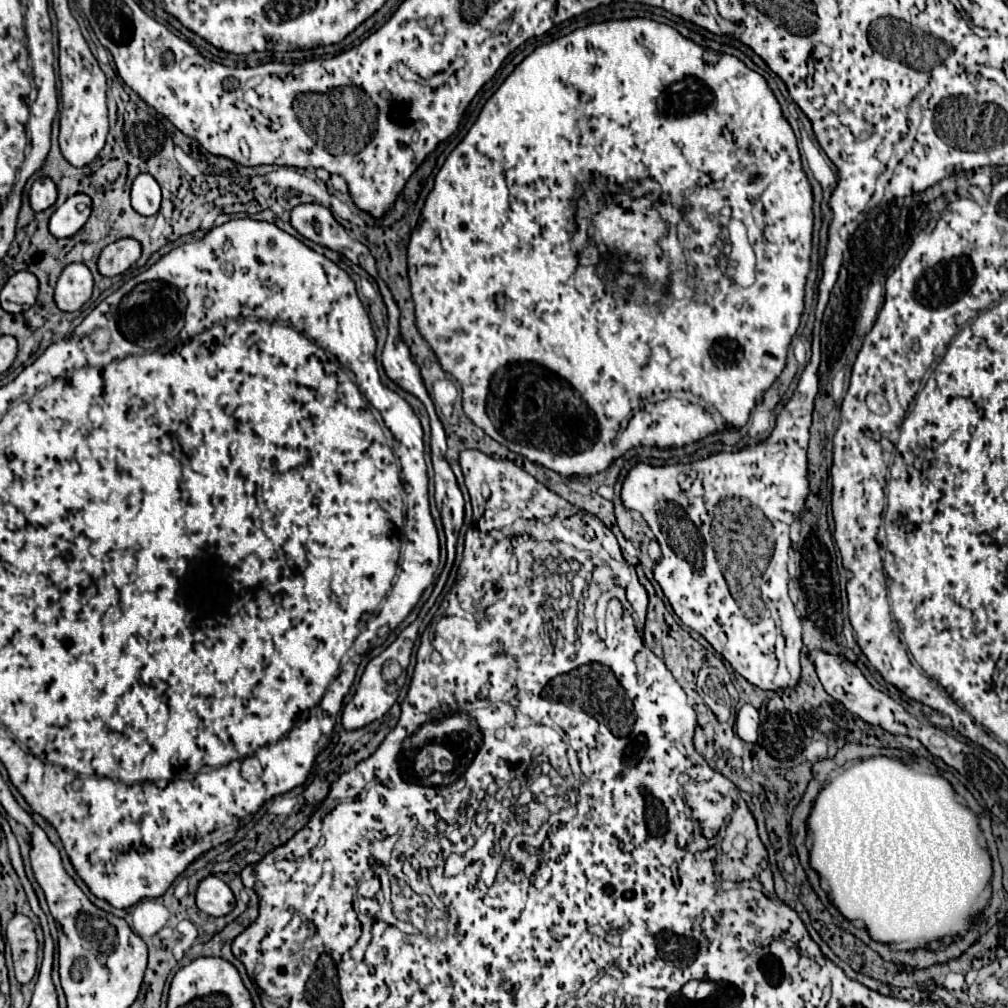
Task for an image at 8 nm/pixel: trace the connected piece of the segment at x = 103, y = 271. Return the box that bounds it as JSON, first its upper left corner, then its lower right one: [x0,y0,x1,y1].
[97,238,141,276]

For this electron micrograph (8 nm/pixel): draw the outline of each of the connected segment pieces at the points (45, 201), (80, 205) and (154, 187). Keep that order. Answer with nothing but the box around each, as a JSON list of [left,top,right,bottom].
[[29,178,57,212],[49,194,91,238],[131,174,161,216]]

